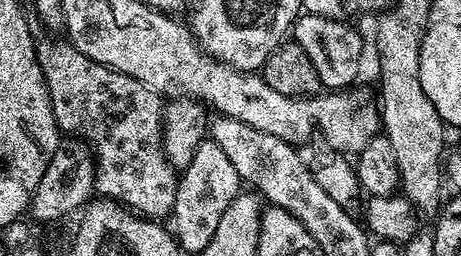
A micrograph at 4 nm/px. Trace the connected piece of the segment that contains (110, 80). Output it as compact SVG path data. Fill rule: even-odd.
M66 37L35 39L35 58L43 73L43 82L49 92L55 123L64 135L76 134L91 145L95 167L95 194L118 202L133 214L148 220L163 220L168 217L175 203L177 170L163 157L161 145L161 98L145 84L125 76L105 64L89 60Z

